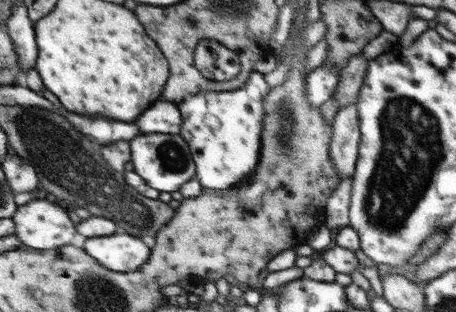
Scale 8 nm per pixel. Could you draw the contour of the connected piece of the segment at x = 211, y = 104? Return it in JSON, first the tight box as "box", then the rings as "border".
{"box":[180,73,268,192],"border":[[[262,73],[259,74],[250,74],[250,84],[246,84],[246,86],[241,86],[237,88],[237,90],[230,91],[208,91],[208,92],[200,92],[198,94],[188,95],[188,98],[180,104],[180,108],[182,108],[181,112],[183,114],[183,119],[186,120],[186,124],[183,124],[181,135],[188,141],[190,145],[191,151],[193,152],[193,157],[195,164],[197,165],[197,177],[198,180],[202,183],[204,188],[213,188],[214,190],[222,190],[229,192],[230,188],[234,189],[234,187],[238,187],[238,184],[241,184],[245,178],[249,178],[249,176],[254,173],[254,169],[256,169],[256,165],[258,165],[259,152],[261,147],[260,137],[263,132],[263,100],[264,97],[268,94],[268,84],[264,82],[264,78],[262,78]]]}

